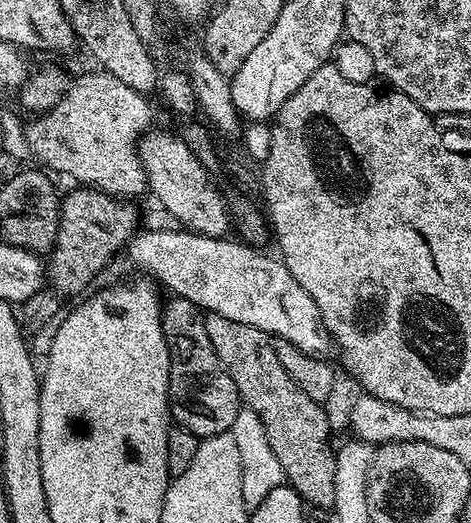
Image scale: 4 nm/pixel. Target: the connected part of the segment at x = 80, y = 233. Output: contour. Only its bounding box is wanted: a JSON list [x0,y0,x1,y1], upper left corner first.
[47,185,139,297]

